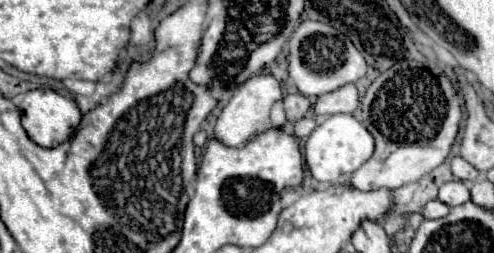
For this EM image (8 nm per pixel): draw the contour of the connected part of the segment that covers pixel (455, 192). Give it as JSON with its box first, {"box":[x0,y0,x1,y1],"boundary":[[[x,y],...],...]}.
{"box":[439,180,469,206],"boundary":[[[453,180],[447,182],[439,188],[439,200],[445,202],[447,206],[459,206],[469,200],[469,184],[463,180]]]}

